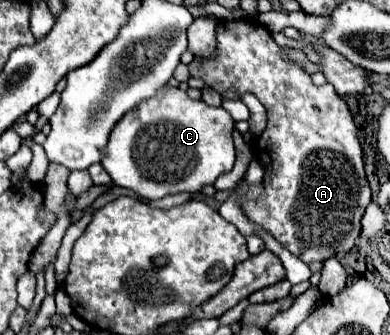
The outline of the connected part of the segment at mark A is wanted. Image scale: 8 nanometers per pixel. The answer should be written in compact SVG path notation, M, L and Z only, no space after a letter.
M219 21L215 37L215 55L193 59L189 63L191 77L203 79L211 89L221 93L223 99L239 99L245 93L253 93L267 109L267 127L259 135L255 147L255 157L265 171L265 191L257 201L245 203L247 217L269 231L283 247L305 263L325 261L351 251L361 235L361 217L371 201L371 189L365 177L363 149L349 107L335 93L331 83L315 87L309 73L297 63L283 59L281 47L257 21Z

